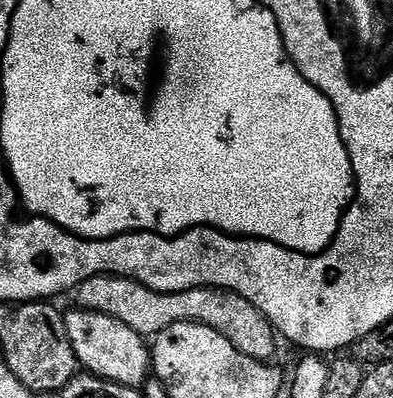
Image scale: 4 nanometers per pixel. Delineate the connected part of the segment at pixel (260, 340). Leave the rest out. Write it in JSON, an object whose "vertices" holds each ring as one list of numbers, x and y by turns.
{"vertices":[[98,274,76,286,73,297,75,297,74,305,78,309,113,316,121,320,121,324,129,324,133,332,144,336,160,334,165,328,178,322,199,322,225,336,225,340,229,340,233,348,245,352,245,356,253,356,258,362,270,363,271,357,275,354,277,331,271,321,256,306,249,304,249,300,231,290,204,288,162,294,150,290,148,286,136,282,134,278,122,278,116,274]]}

